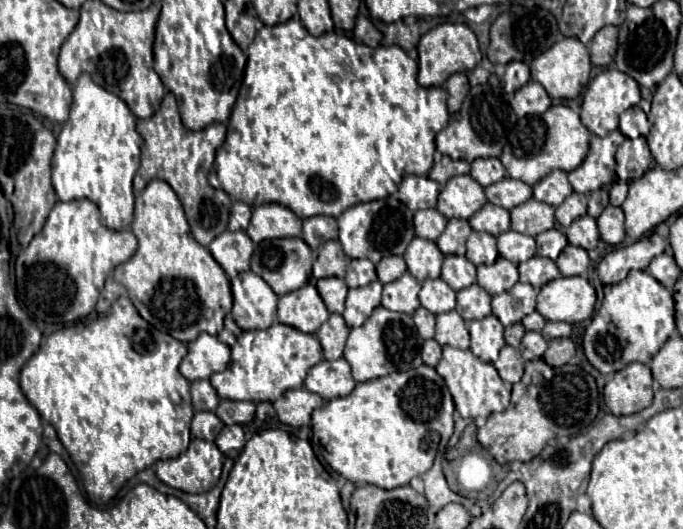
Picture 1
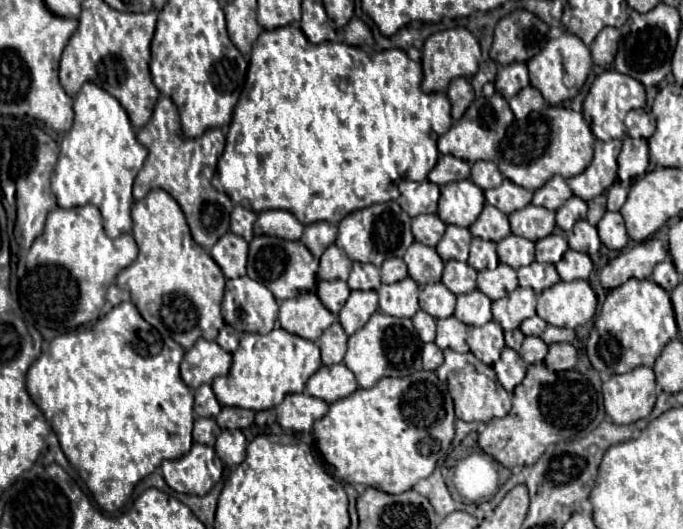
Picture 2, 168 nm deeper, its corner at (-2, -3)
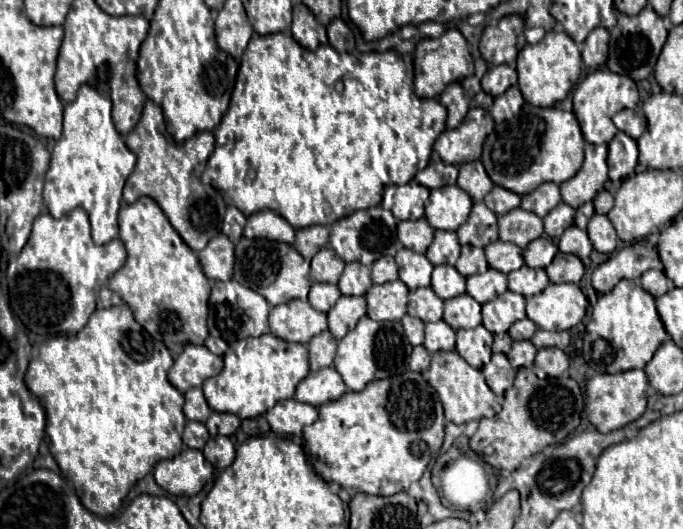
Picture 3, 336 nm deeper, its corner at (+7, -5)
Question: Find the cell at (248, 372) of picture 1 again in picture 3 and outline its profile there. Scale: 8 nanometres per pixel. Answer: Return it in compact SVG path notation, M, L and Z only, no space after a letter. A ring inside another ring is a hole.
M264 334L230 344L224 354L224 370L218 376L208 378L202 390L212 410L232 412L242 420L256 418L268 412L278 400L292 398L298 382L306 378L308 372L308 352L304 344L292 344L274 334Z

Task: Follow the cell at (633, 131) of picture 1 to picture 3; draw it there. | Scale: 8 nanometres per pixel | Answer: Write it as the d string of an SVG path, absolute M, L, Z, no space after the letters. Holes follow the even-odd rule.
M621 110L614 116L614 124L632 138L640 138L640 134L646 130L646 118L636 110Z

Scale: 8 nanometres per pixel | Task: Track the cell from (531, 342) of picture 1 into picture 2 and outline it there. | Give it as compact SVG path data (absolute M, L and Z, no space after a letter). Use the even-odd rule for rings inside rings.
M527 336L523 340L523 346L519 350L519 356L527 362L527 364L539 364L543 362L543 358L547 356L547 344L541 338L535 336Z

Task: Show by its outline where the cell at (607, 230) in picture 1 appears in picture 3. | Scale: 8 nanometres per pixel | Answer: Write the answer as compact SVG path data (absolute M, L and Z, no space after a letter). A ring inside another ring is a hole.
M594 214L590 218L588 236L590 236L594 248L604 254L610 254L618 244L618 236L616 236L612 222L608 220L608 216L602 216L602 214Z

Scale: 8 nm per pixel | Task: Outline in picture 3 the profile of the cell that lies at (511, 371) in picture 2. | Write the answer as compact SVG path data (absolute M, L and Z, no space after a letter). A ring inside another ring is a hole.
M492 354L492 360L482 368L484 378L496 396L504 396L504 392L512 386L516 370L508 362L506 354Z

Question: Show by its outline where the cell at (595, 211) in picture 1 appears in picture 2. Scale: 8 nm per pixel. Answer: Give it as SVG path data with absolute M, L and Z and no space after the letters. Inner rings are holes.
M599 196L599 198L593 198L589 204L589 214L587 214L587 222L591 222L591 226L595 226L601 216L605 214L605 196Z

